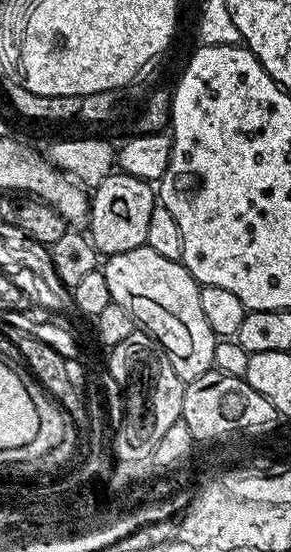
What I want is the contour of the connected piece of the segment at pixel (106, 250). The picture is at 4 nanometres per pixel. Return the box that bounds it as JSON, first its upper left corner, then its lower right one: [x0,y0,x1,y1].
[90,171,158,258]

